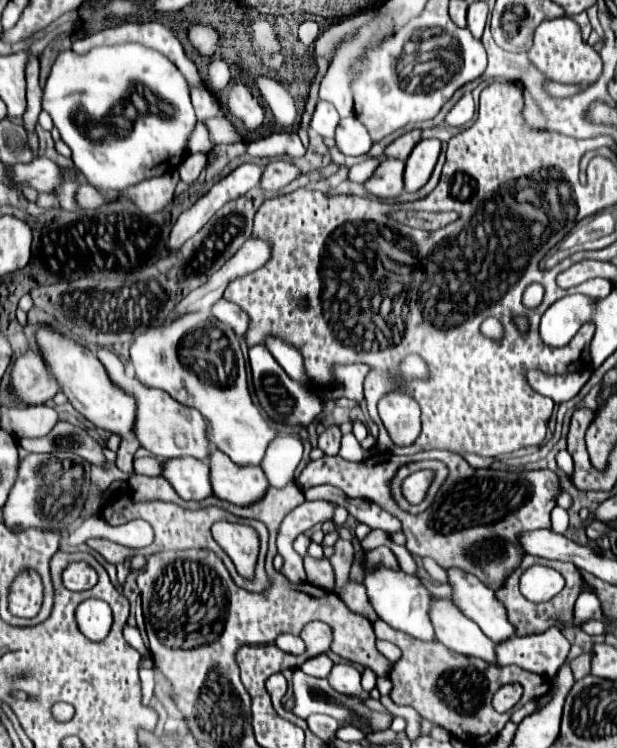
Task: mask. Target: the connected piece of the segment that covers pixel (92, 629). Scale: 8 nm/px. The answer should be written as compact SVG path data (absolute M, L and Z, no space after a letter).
M86 599L76 607L76 623L90 641L106 639L112 625L110 605L102 599Z

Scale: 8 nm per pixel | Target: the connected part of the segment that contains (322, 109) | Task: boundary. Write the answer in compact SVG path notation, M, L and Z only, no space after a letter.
M318 101L316 111L312 115L312 129L322 137L334 137L336 125L338 125L338 113L334 111L334 105Z

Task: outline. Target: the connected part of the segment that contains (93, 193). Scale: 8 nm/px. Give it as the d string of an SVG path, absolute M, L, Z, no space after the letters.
M80 185L74 199L76 199L78 207L82 207L82 209L98 209L100 205L106 203L104 197L92 185Z

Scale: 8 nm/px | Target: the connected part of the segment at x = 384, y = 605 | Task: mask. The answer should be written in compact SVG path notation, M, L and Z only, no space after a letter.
M376 567L376 571L372 571L370 575L364 575L362 585L366 587L370 605L374 607L374 611L382 621L416 639L424 639L424 641L434 639L434 629L428 617L430 593L424 589L424 585L416 575L408 575L404 571L386 571L386 567Z

